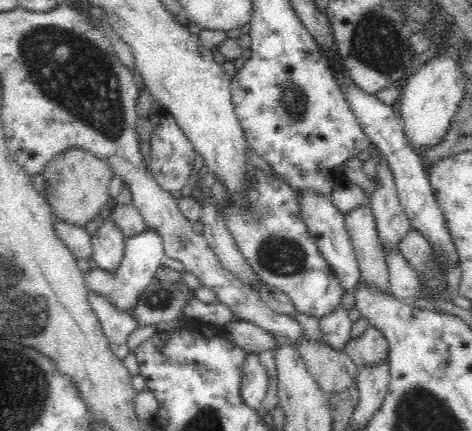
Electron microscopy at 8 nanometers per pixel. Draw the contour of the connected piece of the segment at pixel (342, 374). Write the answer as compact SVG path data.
M306 337L298 340L294 346L300 351L320 391L330 396L355 386L358 368L343 352L311 342Z

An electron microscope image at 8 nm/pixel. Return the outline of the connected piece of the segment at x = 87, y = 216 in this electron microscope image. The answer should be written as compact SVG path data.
M68 148L48 160L41 172L45 180L45 198L52 208L53 216L70 224L84 227L94 219L108 200L112 176L110 165L85 148Z

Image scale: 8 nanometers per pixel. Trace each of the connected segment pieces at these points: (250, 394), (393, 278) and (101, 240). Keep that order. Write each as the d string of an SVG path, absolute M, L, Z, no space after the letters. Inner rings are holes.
M248 353L240 382L240 399L247 408L257 412L262 411L262 400L268 390L268 372L260 364L258 356Z
M390 251L385 259L389 273L389 294L397 300L414 299L421 292L421 284L410 263L401 251Z
M106 219L91 236L92 257L102 273L116 274L123 259L124 235Z

